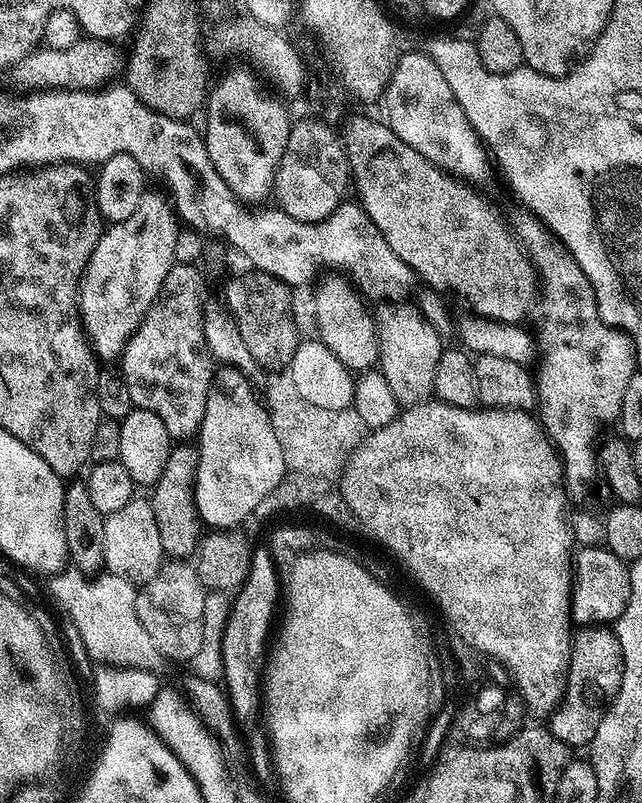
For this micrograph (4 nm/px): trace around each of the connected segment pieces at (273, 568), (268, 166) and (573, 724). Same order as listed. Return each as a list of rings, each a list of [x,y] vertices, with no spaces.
[[[264,546],[260,549],[257,547],[252,554],[252,565],[249,568],[249,576],[235,593],[234,599],[231,601],[232,613],[228,616],[226,630],[224,631],[224,637],[222,638],[222,658],[224,659],[223,683],[226,685],[226,695],[230,703],[232,703],[232,711],[235,713],[235,723],[238,725],[239,731],[246,741],[246,752],[250,757],[250,764],[252,760],[252,768],[260,776],[273,775],[274,764],[270,759],[270,740],[261,724],[261,713],[260,716],[256,713],[259,708],[260,711],[262,708],[262,688],[258,683],[258,680],[256,684],[255,666],[252,664],[244,664],[244,647],[248,644],[249,654],[256,656],[260,652],[260,647],[264,644],[264,639],[268,636],[268,627],[272,624],[272,611],[276,608],[276,576],[278,577],[278,569],[275,562],[272,560],[269,549]]]
[[[251,67],[248,68],[236,68],[233,72],[226,73],[217,84],[215,81],[211,85],[206,101],[208,121],[205,122],[204,128],[202,127],[202,135],[210,162],[214,162],[214,170],[222,174],[222,182],[226,182],[232,193],[245,204],[256,206],[264,202],[260,200],[266,199],[267,196],[269,198],[273,191],[276,171],[279,170],[279,163],[282,162],[283,154],[287,150],[287,140],[290,138],[293,121],[288,120],[288,112],[283,104],[285,101],[273,95],[262,83],[261,77]]]
[[[584,626],[575,633],[564,696],[558,707],[550,713],[552,733],[569,749],[576,750],[583,744],[584,747],[591,745],[604,711],[620,692],[623,674],[623,648],[611,627]]]

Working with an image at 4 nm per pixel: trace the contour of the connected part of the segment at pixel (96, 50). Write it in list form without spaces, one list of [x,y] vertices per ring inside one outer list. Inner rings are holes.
[[[81,38],[74,46],[66,50],[54,50],[47,46],[33,50],[22,62],[11,69],[10,77],[24,90],[43,90],[45,88],[73,88],[74,90],[91,90],[111,85],[122,72],[122,52],[115,43],[107,40]]]

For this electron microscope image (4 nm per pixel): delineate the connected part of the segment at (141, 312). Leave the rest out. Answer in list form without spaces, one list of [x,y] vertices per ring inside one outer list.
[[[145,191],[142,202],[138,202],[138,210],[130,214],[122,222],[105,227],[100,233],[100,241],[94,246],[94,254],[90,254],[90,262],[80,279],[78,307],[80,322],[84,325],[84,335],[88,337],[93,352],[101,361],[119,361],[124,355],[124,347],[128,339],[138,330],[150,306],[158,298],[162,286],[166,282],[166,274],[170,274],[175,258],[175,242],[180,234],[178,217],[167,195]]]

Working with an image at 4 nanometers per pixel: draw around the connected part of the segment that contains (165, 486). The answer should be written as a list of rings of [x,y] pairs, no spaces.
[[[173,447],[172,455],[166,458],[166,470],[162,478],[151,489],[150,499],[154,519],[158,522],[158,534],[162,534],[164,555],[168,558],[188,558],[197,551],[201,543],[202,521],[196,509],[196,475],[198,474],[198,452],[195,447]]]

